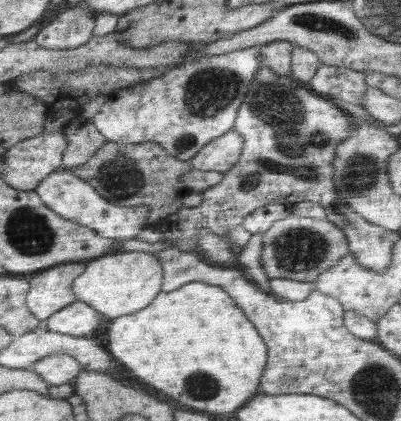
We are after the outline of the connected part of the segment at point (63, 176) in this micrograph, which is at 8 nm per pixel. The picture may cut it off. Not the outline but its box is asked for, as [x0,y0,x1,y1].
[33,168,148,239]

